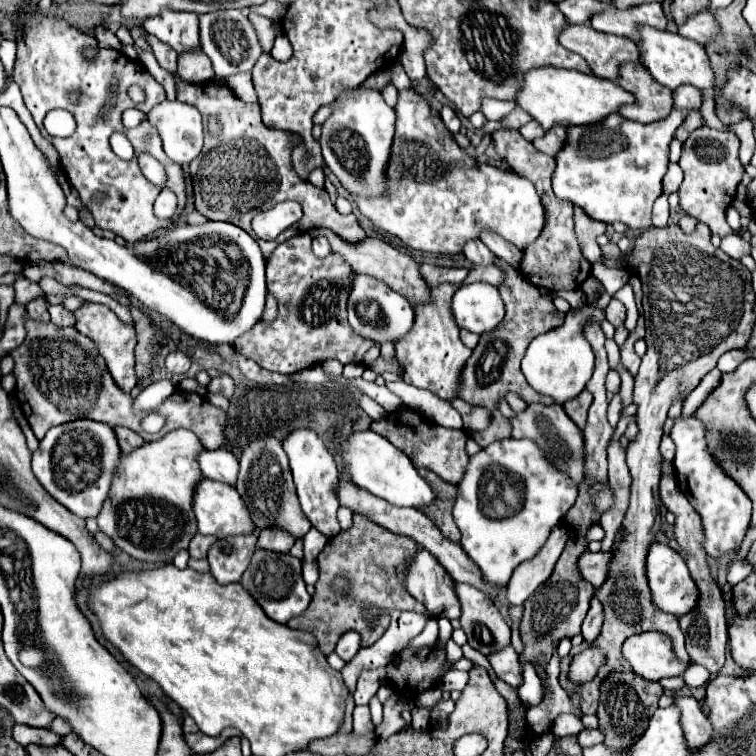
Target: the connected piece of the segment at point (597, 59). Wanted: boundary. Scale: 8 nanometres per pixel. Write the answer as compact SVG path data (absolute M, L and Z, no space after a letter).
M586 24L568 26L560 34L560 44L570 52L580 54L596 76L608 80L618 80L620 64L640 60L640 52L636 52L636 44L630 38L602 34Z

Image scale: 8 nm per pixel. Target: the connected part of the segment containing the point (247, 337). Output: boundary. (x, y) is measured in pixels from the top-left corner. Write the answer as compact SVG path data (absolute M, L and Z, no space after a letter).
M300 234L292 236L290 240L282 242L266 260L266 284L268 292L276 296L278 300L278 318L272 322L258 322L252 330L248 330L240 340L236 340L234 348L238 354L244 358L252 358L256 364L260 364L266 370L280 372L280 374L290 374L290 372L300 372L308 366L316 366L328 358L336 358L342 364L348 362L362 362L362 356L366 350L374 346L372 340L360 338L352 326L348 324L348 288L352 288L352 268L340 260L340 256L330 254L324 260L316 258L310 248L310 236Z

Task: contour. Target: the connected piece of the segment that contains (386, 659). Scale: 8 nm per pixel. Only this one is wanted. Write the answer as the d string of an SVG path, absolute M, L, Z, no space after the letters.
M392 610L390 618L392 620L390 620L390 626L384 632L384 636L376 644L368 646L368 648L360 648L360 652L342 668L344 682L352 692L356 688L356 680L358 680L360 672L388 666L400 654L400 648L404 648L404 644L408 644L408 640L418 636L426 624L426 616L416 614L416 612Z

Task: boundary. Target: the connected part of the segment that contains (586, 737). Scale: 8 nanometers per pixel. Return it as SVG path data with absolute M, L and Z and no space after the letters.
M582 730L582 732L578 734L578 744L580 744L582 748L596 746L596 744L600 744L600 742L604 742L604 736L602 736L600 730Z

